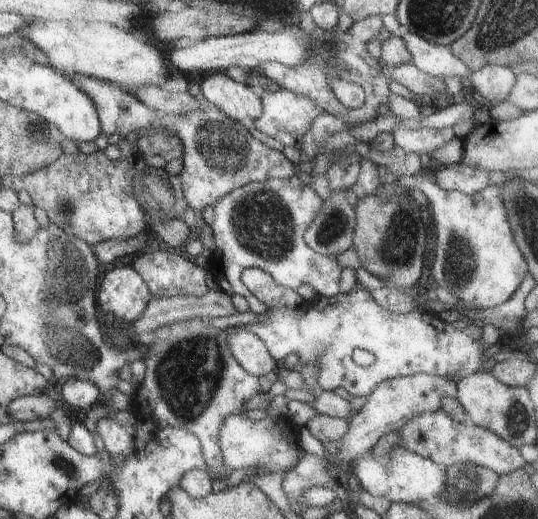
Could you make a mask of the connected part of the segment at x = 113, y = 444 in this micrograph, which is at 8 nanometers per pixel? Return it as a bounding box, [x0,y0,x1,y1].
[95,418,135,458]

